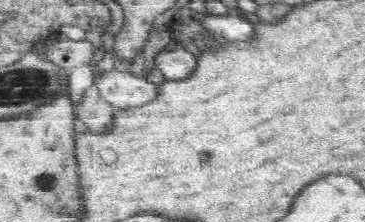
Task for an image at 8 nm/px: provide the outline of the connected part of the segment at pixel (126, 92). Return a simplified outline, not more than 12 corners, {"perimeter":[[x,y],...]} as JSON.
{"perimeter":[[128,71],[96,74],[93,85],[117,109],[137,108],[160,85]]}

